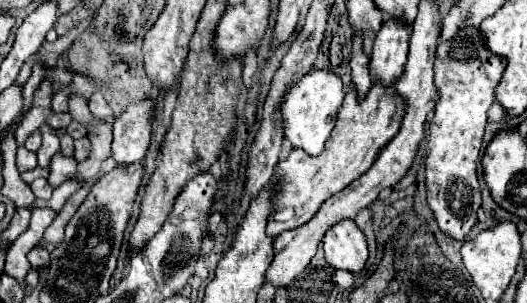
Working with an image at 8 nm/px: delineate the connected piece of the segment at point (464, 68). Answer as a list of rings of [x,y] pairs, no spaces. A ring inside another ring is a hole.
[[[463,26],[463,30],[449,42],[441,42],[435,60],[435,82],[439,100],[435,106],[435,116],[429,122],[429,152],[425,158],[427,174],[427,204],[435,214],[437,226],[443,234],[453,240],[465,240],[477,222],[477,210],[481,208],[481,186],[477,180],[477,160],[481,150],[481,138],[487,124],[487,110],[495,102],[495,86],[505,70],[505,58],[491,54],[483,46],[479,30]]]

